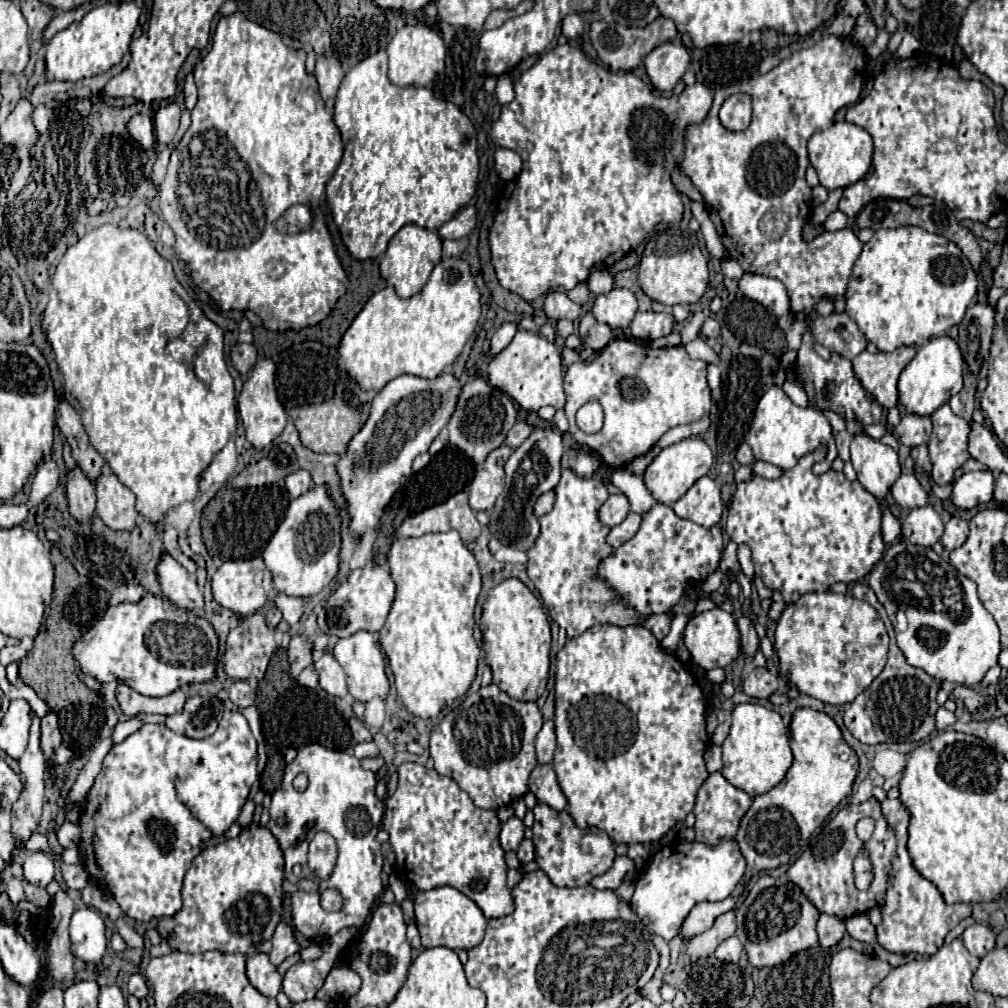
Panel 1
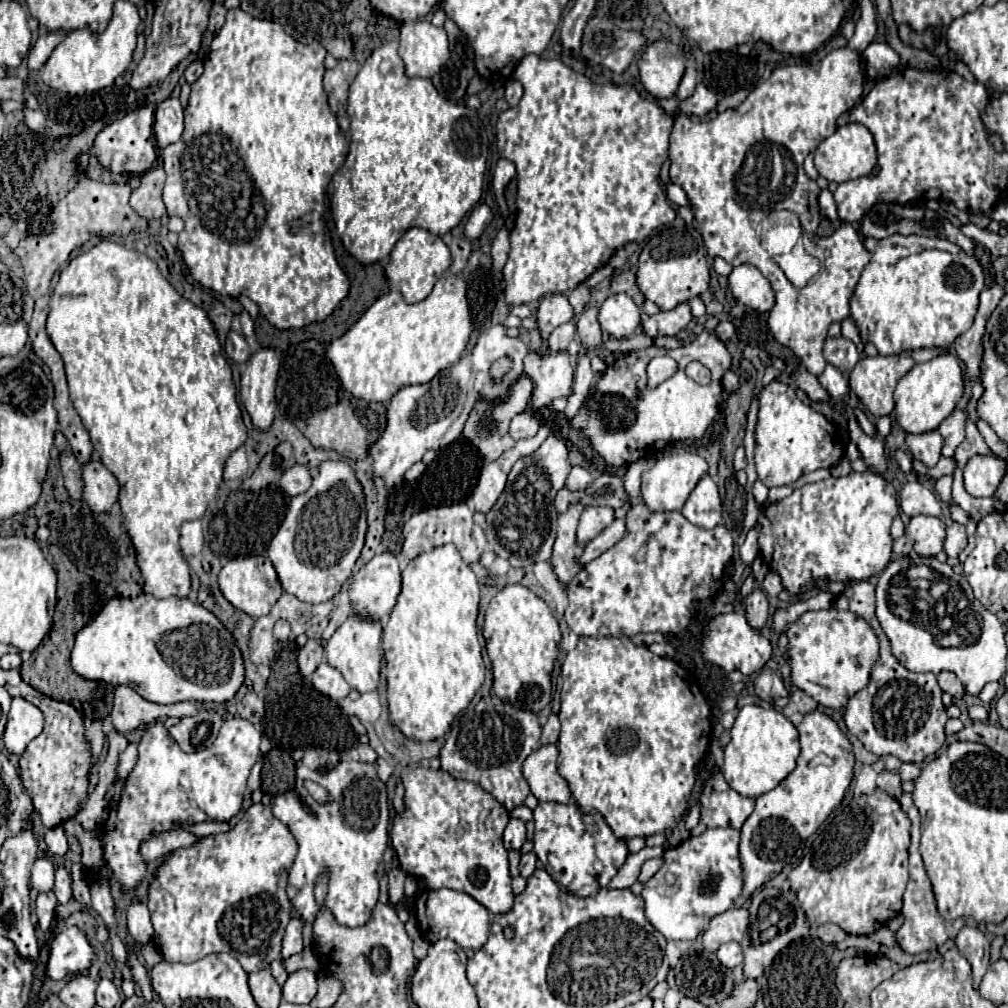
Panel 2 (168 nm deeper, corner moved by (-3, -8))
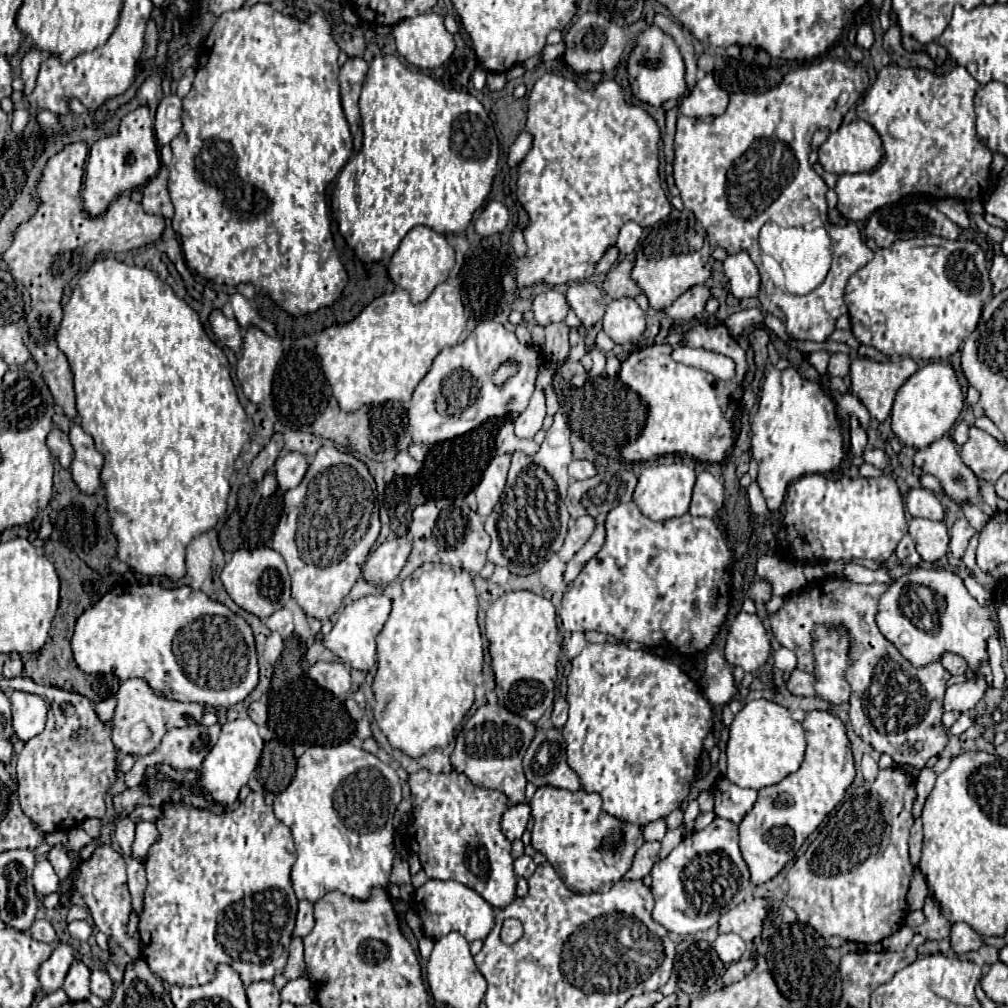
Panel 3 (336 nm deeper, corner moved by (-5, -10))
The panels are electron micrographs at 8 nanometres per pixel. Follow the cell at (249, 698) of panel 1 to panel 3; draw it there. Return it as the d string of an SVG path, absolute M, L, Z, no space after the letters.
M259 701L251 703L249 709L247 709L247 713L249 713L249 717L251 717L257 725L265 725L265 723L267 723L267 707L265 707L263 703L259 703Z

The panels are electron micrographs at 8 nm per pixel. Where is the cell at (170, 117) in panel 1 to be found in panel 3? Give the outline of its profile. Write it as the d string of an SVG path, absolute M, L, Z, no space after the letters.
M173 93L163 97L155 113L155 135L159 145L171 143L181 131L181 99Z

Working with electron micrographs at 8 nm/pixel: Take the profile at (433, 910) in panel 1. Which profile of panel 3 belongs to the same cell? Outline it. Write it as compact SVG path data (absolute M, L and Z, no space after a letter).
M429 879L425 885L421 885L419 889L415 889L415 897L417 899L417 913L421 915L423 921L423 929L425 935L429 939L441 939L443 935L457 931L461 933L469 943L477 941L477 939L485 939L489 935L489 931L493 929L493 907L471 887L465 887L457 881L437 881L437 879Z

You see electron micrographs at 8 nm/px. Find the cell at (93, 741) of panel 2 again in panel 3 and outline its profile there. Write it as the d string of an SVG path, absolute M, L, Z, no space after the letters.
M107 697L107 699L103 699L103 701L99 701L99 703L95 703L95 711L97 711L97 715L107 723L107 721L111 721L111 717L113 717L113 711L115 711L115 697Z

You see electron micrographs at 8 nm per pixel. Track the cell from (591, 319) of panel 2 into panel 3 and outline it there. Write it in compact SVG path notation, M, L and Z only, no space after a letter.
M589 281L573 283L573 285L569 285L565 297L567 297L569 307L581 319L583 327L593 327L601 321L607 303L605 303L603 293L593 283L589 283Z

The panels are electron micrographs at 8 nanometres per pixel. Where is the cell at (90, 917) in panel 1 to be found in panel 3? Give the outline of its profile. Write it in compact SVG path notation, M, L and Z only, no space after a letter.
M61 943L59 947L53 949L51 957L39 969L39 981L41 981L41 989L45 995L57 991L63 985L63 979L73 961L75 961L75 955L73 955L71 945Z

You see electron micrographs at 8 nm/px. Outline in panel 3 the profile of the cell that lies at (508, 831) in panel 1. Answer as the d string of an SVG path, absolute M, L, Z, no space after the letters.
M527 801L517 803L517 805L511 805L511 807L503 813L503 819L501 819L503 835L505 835L509 841L521 839L525 827L527 827L529 815L531 815L531 809L529 809L529 803L527 803Z

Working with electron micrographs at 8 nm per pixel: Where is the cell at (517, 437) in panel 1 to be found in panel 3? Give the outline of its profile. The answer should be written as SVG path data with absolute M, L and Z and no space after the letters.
M535 389L529 407L515 419L515 435L533 439L533 435L541 429L545 417L545 397L543 391Z

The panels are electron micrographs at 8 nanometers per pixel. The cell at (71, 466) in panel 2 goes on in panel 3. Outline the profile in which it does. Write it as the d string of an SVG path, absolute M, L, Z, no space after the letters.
M53 427L51 433L49 433L49 437L47 437L47 447L49 447L51 455L57 457L63 467L71 465L71 461L73 461L73 447L69 443L67 433L63 433L61 429Z

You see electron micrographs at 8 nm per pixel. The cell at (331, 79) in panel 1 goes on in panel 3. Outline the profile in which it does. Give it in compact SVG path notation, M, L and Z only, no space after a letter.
M349 57L339 73L339 85L341 85L341 101L345 109L347 123L351 127L353 135L353 151L357 153L361 149L363 133L361 133L361 117L359 117L359 91L367 75L367 63L363 57Z

